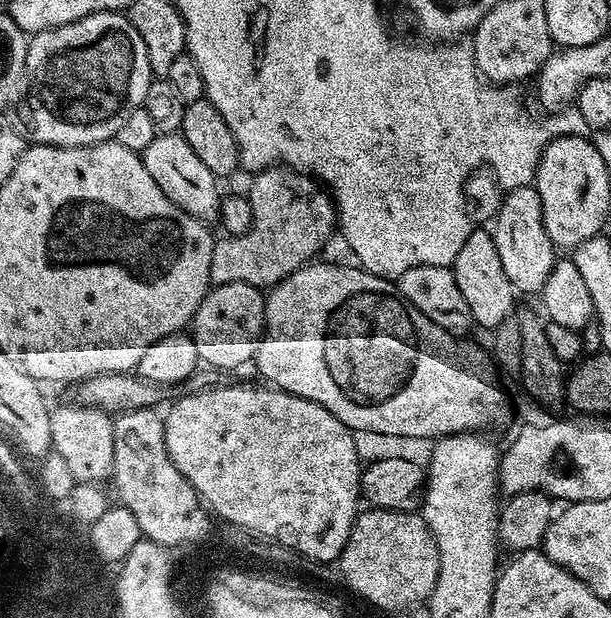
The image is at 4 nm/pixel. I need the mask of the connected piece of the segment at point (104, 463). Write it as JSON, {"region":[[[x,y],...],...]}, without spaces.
{"region":[[[55,405],[50,411],[53,453],[68,464],[75,483],[105,483],[114,473],[114,418],[95,406],[73,405]]]}

